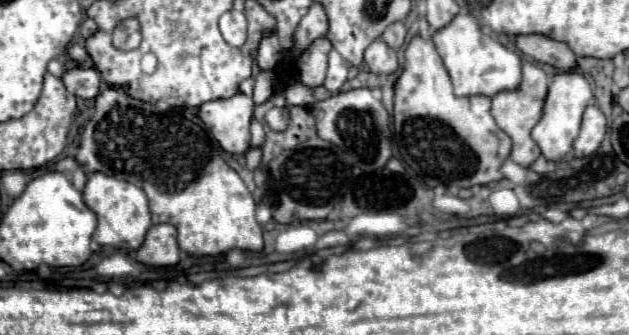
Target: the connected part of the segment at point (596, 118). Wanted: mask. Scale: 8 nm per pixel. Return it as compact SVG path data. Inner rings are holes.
M592 104L582 114L580 132L572 144L574 156L582 158L582 156L594 154L596 148L600 146L604 134L606 134L606 116L602 114L602 110L598 106Z

